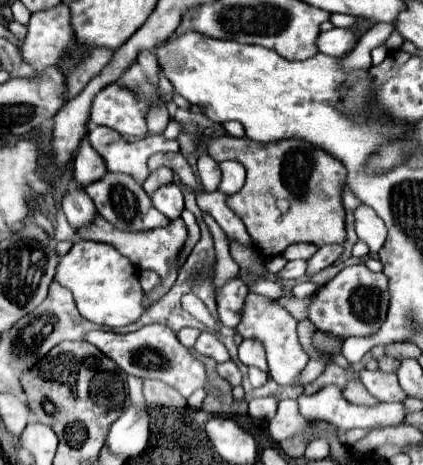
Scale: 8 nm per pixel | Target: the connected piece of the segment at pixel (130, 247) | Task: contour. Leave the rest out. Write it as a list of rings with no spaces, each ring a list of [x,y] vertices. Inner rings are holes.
[[[97,216],[95,222],[83,230],[77,232],[79,238],[85,238],[85,240],[95,240],[95,242],[105,242],[105,244],[111,244],[115,246],[123,256],[127,256],[137,268],[151,268],[155,270],[159,276],[161,276],[161,284],[159,288],[151,290],[151,292],[145,292],[145,300],[143,300],[143,306],[149,308],[153,306],[161,296],[165,296],[173,282],[177,280],[177,254],[179,250],[183,248],[185,244],[185,238],[187,238],[187,228],[185,228],[185,222],[183,220],[173,220],[169,222],[169,226],[165,228],[157,228],[157,230],[151,230],[151,232],[121,232],[117,228],[113,228],[107,220],[103,220],[103,216]]]

